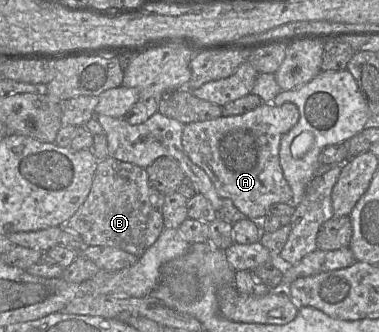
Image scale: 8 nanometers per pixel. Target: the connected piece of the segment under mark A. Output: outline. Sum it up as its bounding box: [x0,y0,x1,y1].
[182,102,299,221]

